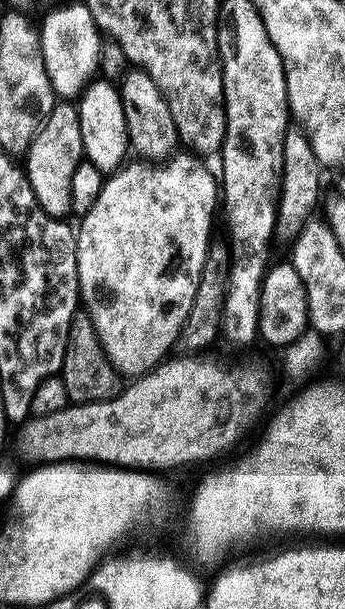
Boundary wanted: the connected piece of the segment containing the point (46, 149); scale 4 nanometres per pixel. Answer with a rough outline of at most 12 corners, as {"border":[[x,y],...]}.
{"border":[[55,103],[25,153],[38,207],[69,217],[84,160],[73,103]]}

